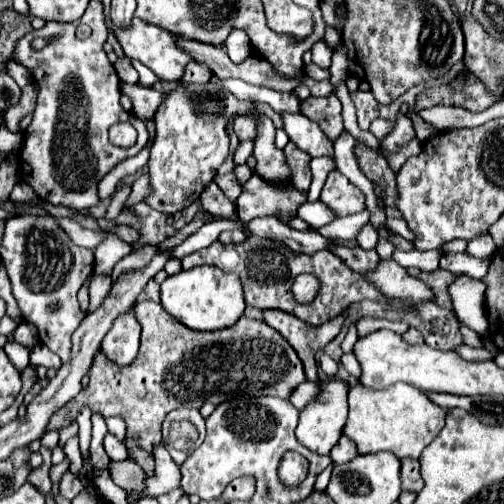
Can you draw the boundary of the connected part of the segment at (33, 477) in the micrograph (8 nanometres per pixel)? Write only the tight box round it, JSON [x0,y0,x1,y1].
[28,446,52,494]

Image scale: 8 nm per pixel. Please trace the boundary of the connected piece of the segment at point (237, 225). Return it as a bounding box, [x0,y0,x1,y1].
[174,220,244,258]

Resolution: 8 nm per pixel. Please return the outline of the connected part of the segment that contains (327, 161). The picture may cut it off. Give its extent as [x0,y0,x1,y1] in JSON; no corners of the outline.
[308,157,335,202]

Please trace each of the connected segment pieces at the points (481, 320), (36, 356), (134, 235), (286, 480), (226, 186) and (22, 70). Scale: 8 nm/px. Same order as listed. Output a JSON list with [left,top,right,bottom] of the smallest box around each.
[[448,274,488,336],[30,344,62,368],[112,226,140,244],[280,452,308,488],[216,172,242,200],[6,60,32,88]]

